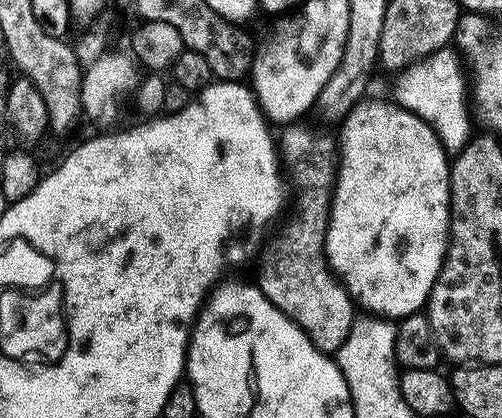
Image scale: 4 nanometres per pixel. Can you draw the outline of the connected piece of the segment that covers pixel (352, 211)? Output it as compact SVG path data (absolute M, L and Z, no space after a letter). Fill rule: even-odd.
M365 98L350 110L350 114L342 121L344 130L338 134L338 144L372 144L372 152L376 152L376 160L348 160L348 188L344 188L344 180L337 175L336 190L332 193L332 215L328 221L328 237L324 243L324 252L328 256L328 264L336 273L344 289L361 309L369 313L385 318L399 318L409 316L412 312L419 312L427 305L428 297L432 294L432 287L440 273L440 267L444 264L444 254L448 250L448 237L450 235L450 189L448 178L450 175L450 156L445 152L440 140L434 134L434 130L422 118L414 113L407 112L395 102L387 104L384 100L371 100Z

